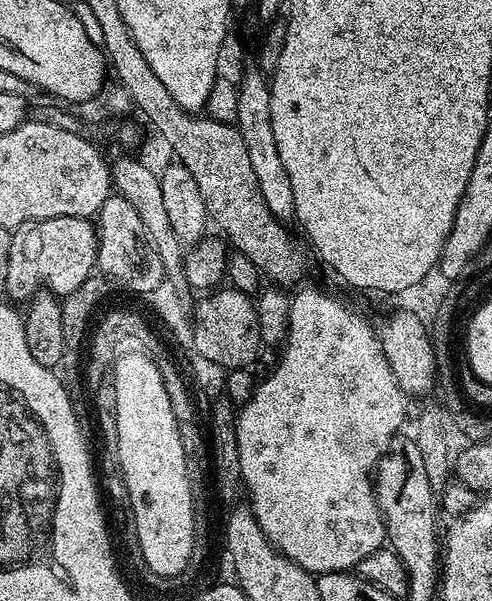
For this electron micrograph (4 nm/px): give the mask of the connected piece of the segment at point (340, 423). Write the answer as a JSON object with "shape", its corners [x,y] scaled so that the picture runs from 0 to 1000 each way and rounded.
{"shape":[[[616,479],[591,493],[591,514],[587,516],[587,536],[583,537],[583,564],[565,587],[567,607],[545,622],[543,632],[528,631],[518,642],[518,654],[502,666],[500,672],[575,672],[575,702],[583,702],[596,715],[608,715],[616,729],[632,729],[636,739],[624,745],[620,759],[604,762],[575,762],[575,779],[488,779],[494,790],[494,807],[500,824],[510,824],[506,844],[522,862],[530,882],[551,899],[553,908],[567,913],[575,923],[604,935],[620,950],[634,955],[650,952],[701,952],[720,947],[750,922],[758,922],[768,912],[780,910],[787,897],[787,879],[778,874],[778,857],[770,854],[770,839],[762,834],[762,815],[758,810],[758,787],[770,762],[778,755],[789,737],[805,730],[811,710],[827,692],[829,661],[807,642],[807,629],[795,614],[795,604],[787,601],[780,586],[766,586],[762,577],[774,567],[764,547],[746,541],[746,532],[730,519],[720,519],[705,506],[695,506],[681,493],[654,486],[648,479]]]}

